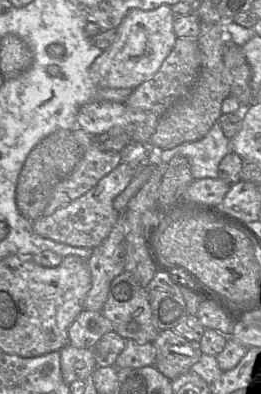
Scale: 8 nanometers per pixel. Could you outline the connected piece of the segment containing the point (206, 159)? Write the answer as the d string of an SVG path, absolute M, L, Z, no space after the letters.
M217 121L209 130L207 135L198 141L186 142L168 150L156 150L155 155L153 155L152 163L155 166L164 165L166 167L174 156L180 155L184 156L189 161L191 174L194 180L218 178L219 164L230 151L231 140L224 135L222 128Z

